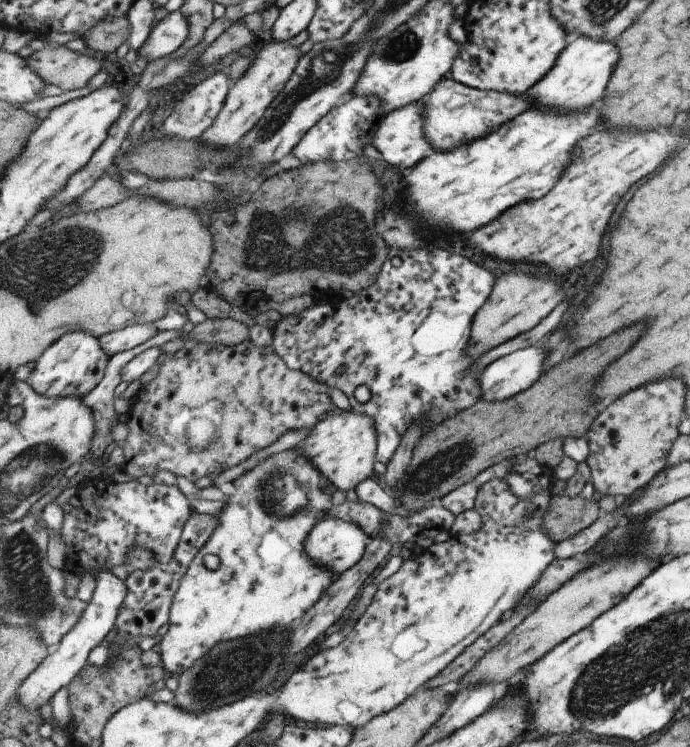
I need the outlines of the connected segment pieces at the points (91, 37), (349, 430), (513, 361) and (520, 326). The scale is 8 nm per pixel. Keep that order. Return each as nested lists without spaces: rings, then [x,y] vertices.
[[[122,16],[114,20],[105,19],[82,39],[87,48],[101,52],[101,54],[111,55],[123,44],[127,44],[129,34],[131,34],[131,22],[127,16]]]
[[[344,411],[322,420],[305,440],[300,450],[339,490],[354,490],[368,478],[374,477],[379,432],[372,417],[363,413]]]
[[[534,346],[497,359],[479,374],[480,400],[503,403],[529,390],[545,374],[545,360],[550,352]]]
[[[510,272],[499,278],[491,289],[487,303],[477,311],[477,322],[471,328],[471,346],[473,357],[484,355],[508,340],[532,331],[544,318],[549,316],[563,302],[563,290],[549,280],[531,278],[521,272]]]

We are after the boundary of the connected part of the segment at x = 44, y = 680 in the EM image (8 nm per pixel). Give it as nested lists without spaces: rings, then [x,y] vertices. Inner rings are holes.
[[[103,571],[97,578],[97,586],[93,592],[89,606],[82,614],[79,624],[65,636],[60,644],[52,649],[48,657],[36,668],[21,685],[18,690],[18,702],[23,709],[27,711],[38,711],[49,700],[61,690],[69,688],[69,685],[75,680],[84,668],[89,664],[89,654],[93,648],[99,645],[105,645],[107,634],[116,626],[118,616],[120,615],[121,604],[124,603],[125,595],[128,594],[128,584],[125,580],[117,578],[111,571]]]

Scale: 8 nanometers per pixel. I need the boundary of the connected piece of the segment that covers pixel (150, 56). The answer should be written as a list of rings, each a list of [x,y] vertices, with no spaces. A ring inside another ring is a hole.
[[[181,11],[168,13],[139,48],[141,63],[156,61],[176,53],[185,45],[189,35],[189,23],[185,15]]]

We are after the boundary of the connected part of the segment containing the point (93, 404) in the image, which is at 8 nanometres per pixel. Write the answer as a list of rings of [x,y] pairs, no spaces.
[[[177,329],[159,330],[147,342],[139,344],[137,348],[131,348],[131,350],[110,357],[102,383],[82,400],[83,404],[92,410],[95,419],[95,438],[111,438],[109,434],[111,434],[113,426],[124,419],[123,416],[115,412],[115,406],[113,406],[116,399],[115,388],[124,380],[122,375],[124,366],[145,350],[161,347],[161,344],[178,338],[180,335],[181,333]]]

